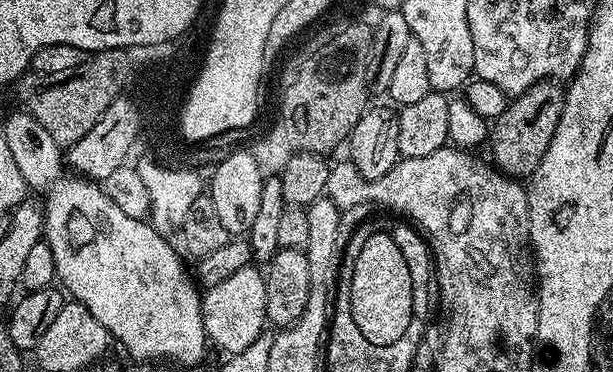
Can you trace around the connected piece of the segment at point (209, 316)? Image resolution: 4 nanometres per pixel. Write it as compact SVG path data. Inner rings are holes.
M247 265L239 272L234 272L233 276L226 277L216 287L207 288L202 299L207 341L214 349L216 346L217 349L224 350L224 355L245 352L253 340L264 334L268 325L265 312L265 274L258 265Z

